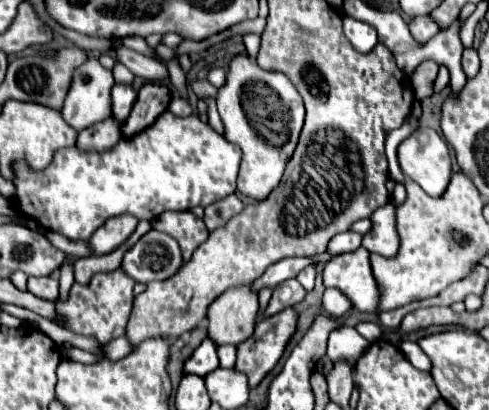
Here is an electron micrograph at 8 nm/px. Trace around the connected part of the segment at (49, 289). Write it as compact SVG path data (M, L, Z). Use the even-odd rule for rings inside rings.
M30 277L28 279L28 291L36 297L56 301L58 297L58 279L54 277Z

